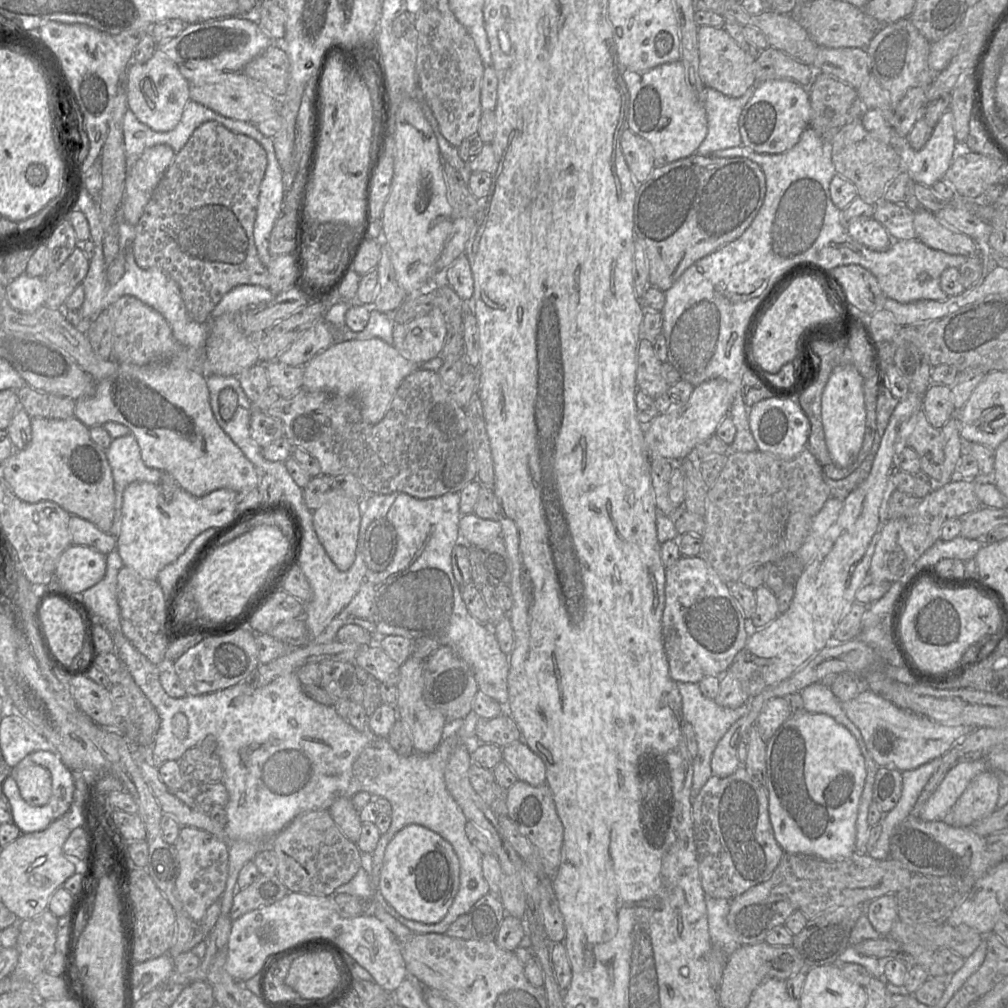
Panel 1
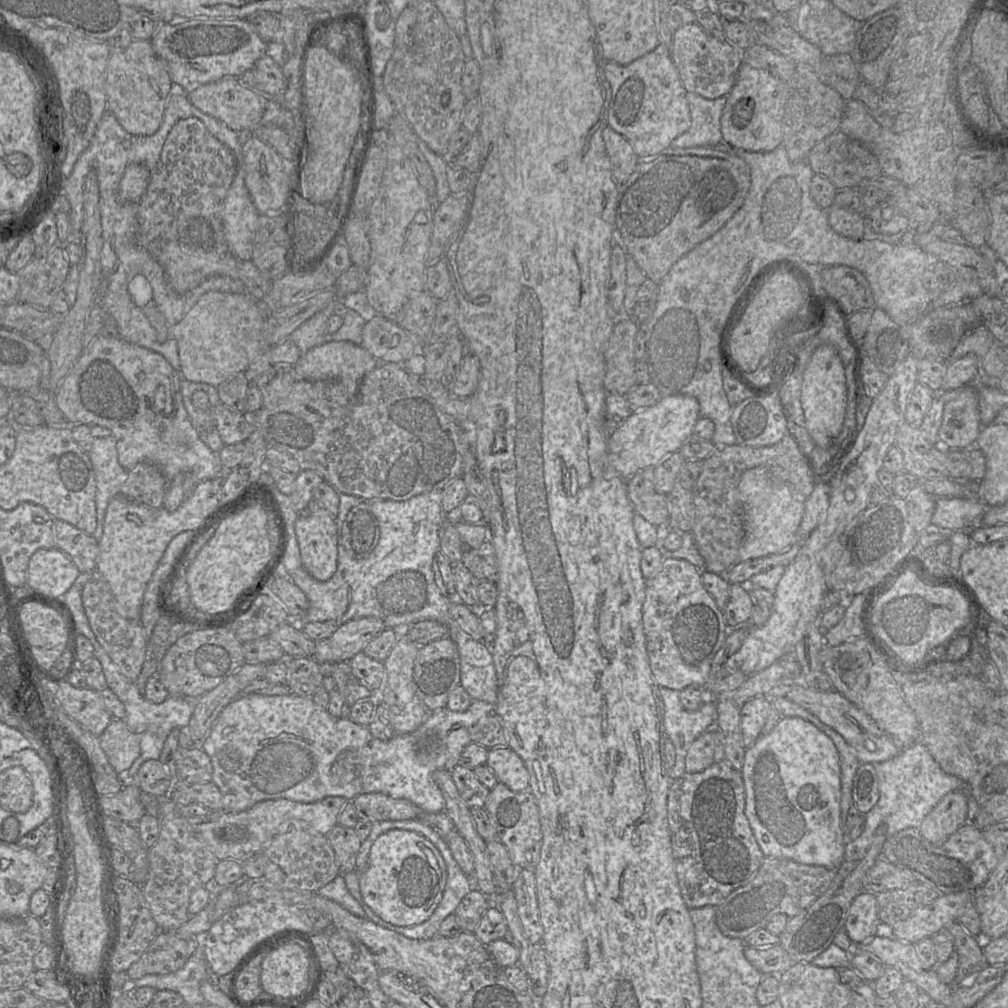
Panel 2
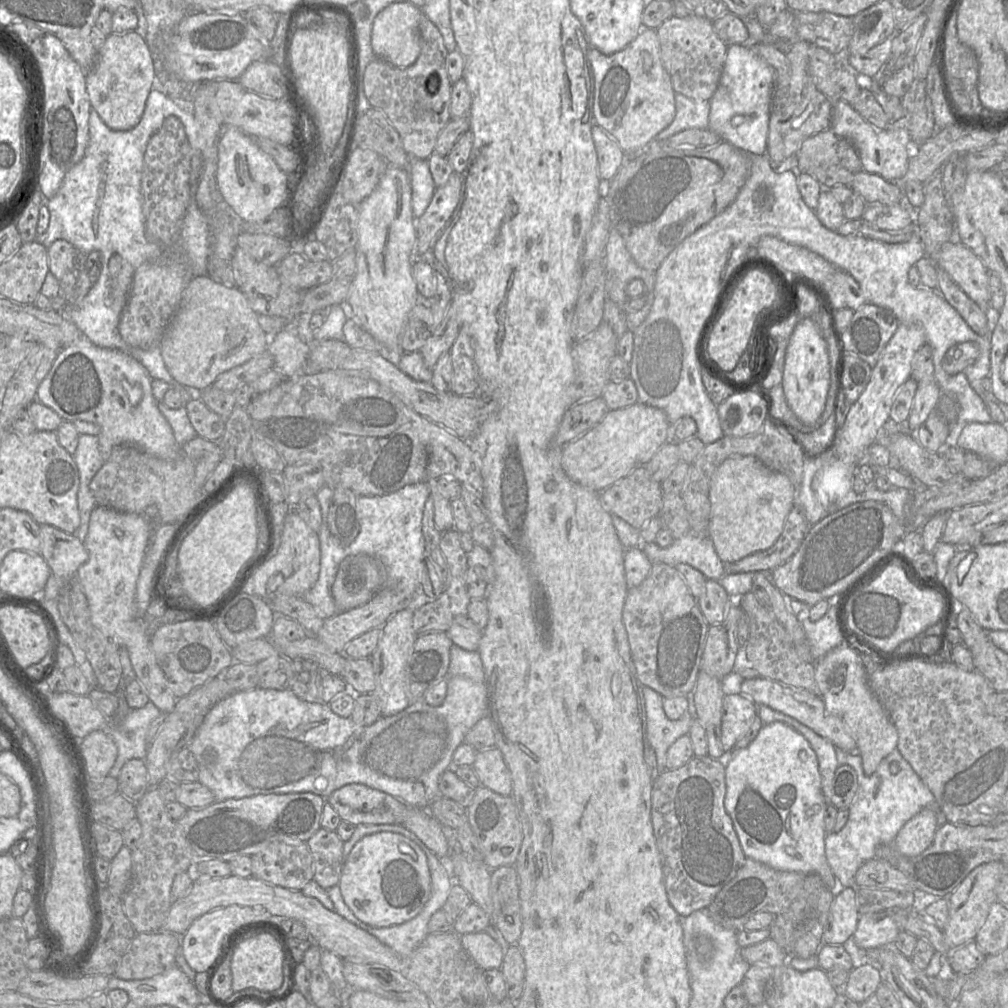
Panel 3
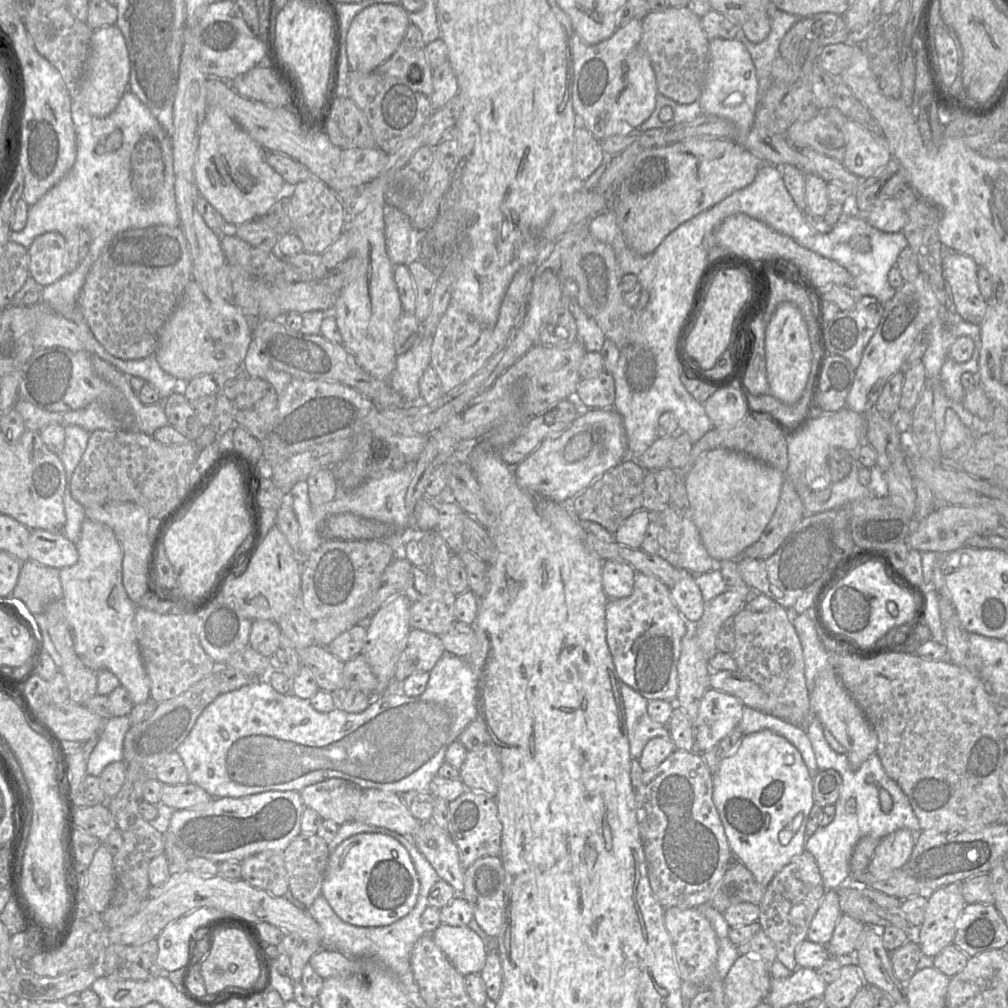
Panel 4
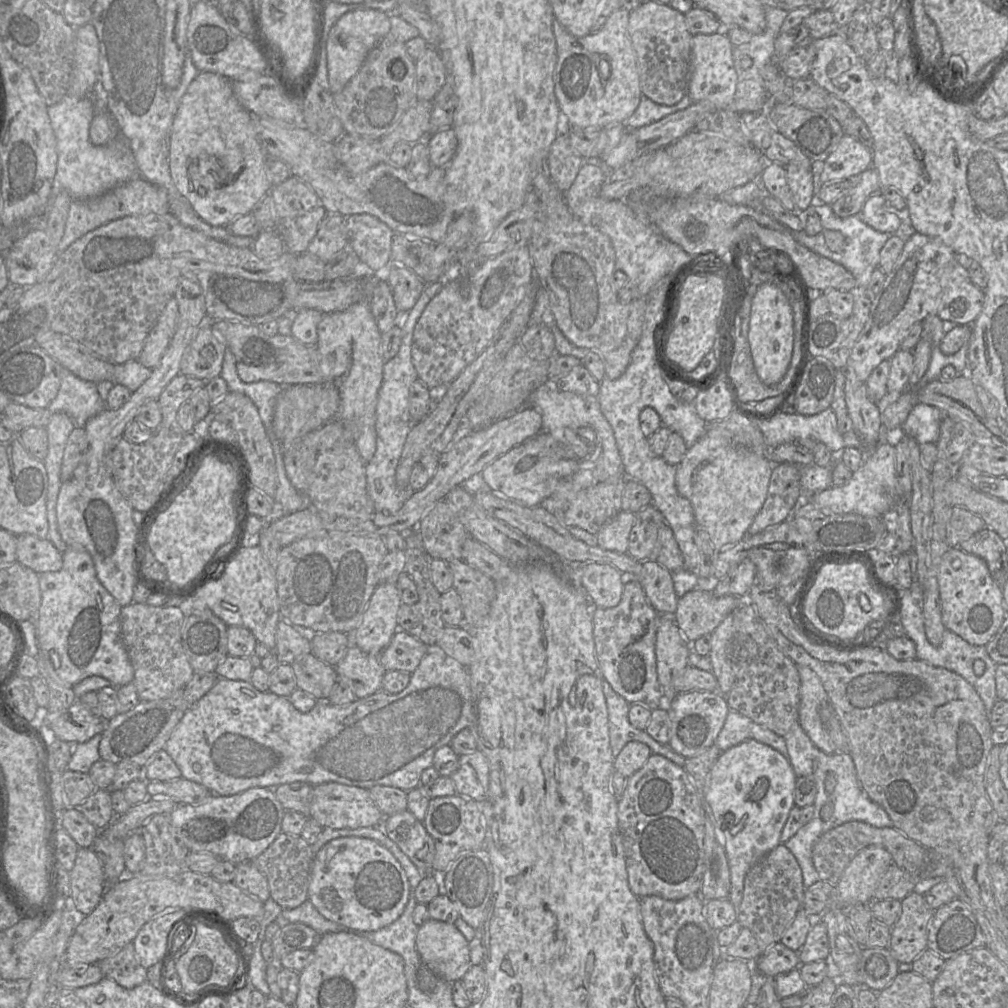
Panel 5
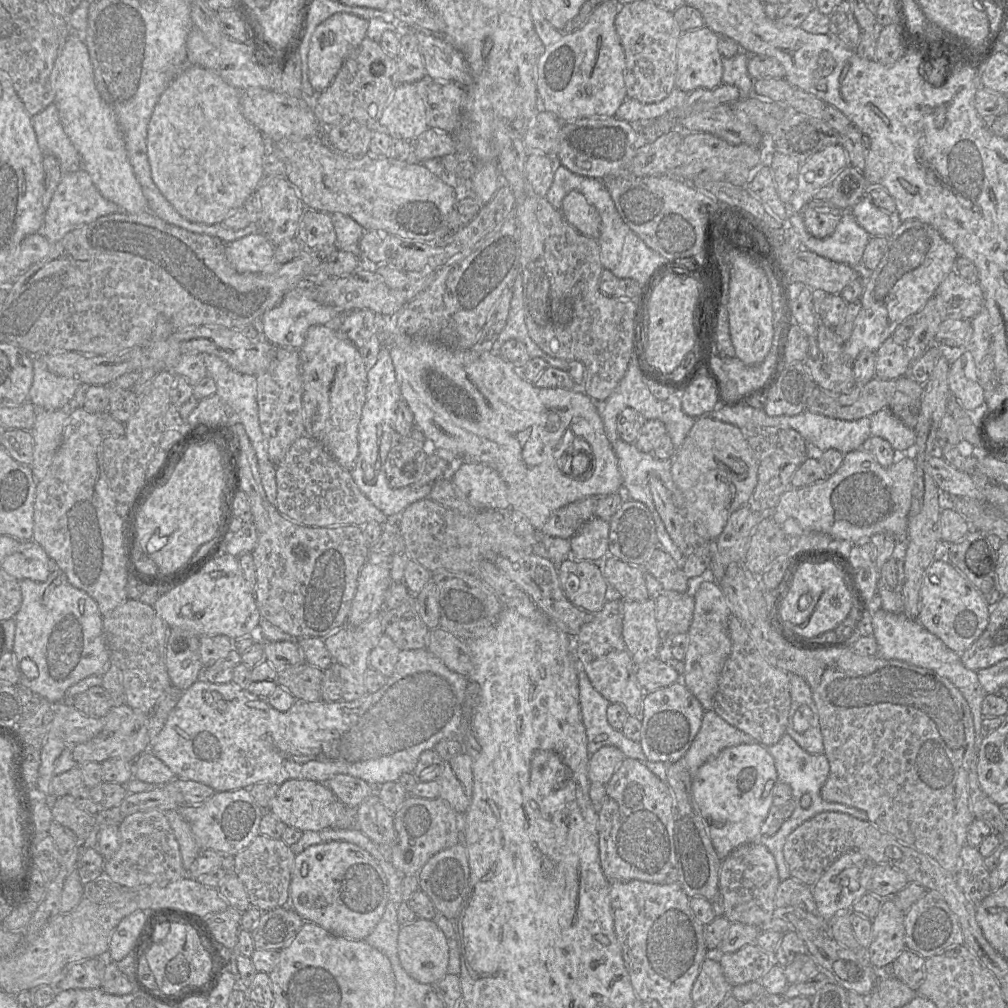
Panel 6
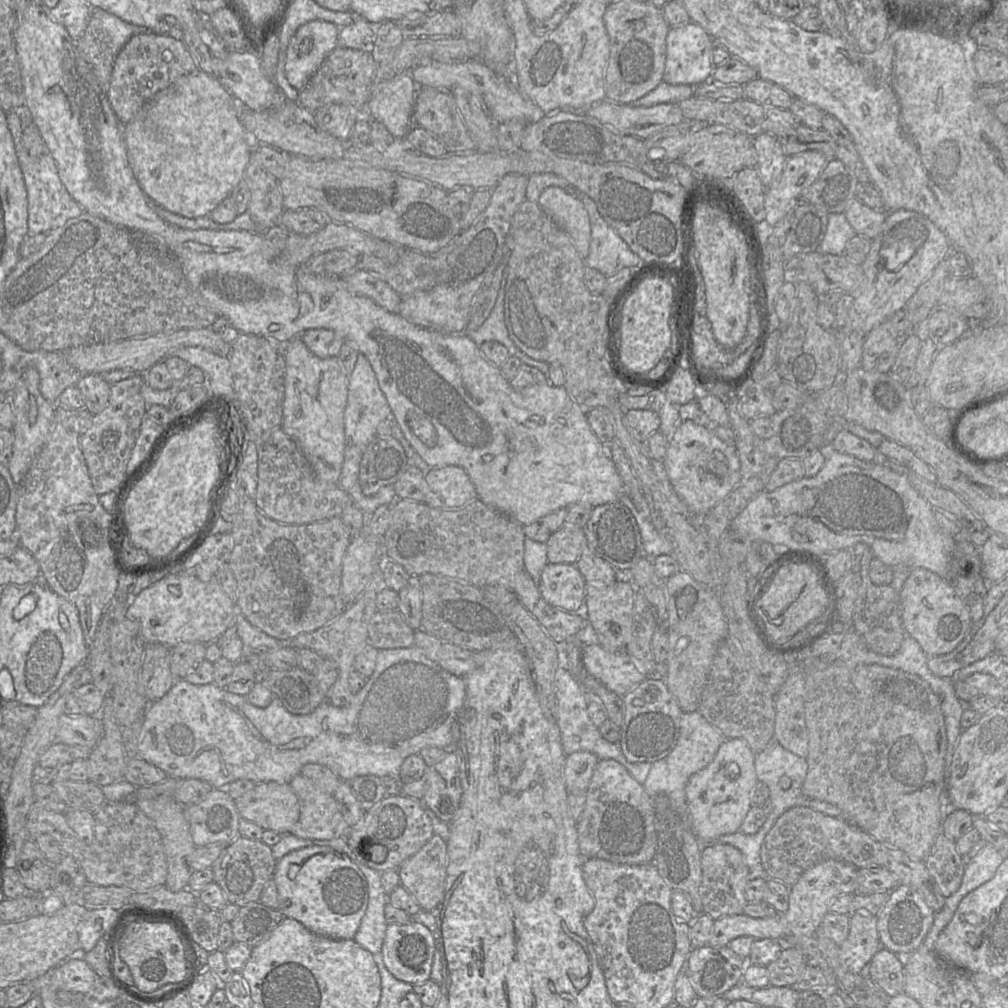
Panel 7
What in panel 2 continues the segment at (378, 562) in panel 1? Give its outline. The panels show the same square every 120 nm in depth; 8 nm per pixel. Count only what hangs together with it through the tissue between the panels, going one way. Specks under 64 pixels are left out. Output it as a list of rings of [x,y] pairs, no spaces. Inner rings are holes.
[[[366,501],[352,507],[343,520],[338,519],[338,545],[356,559],[366,558],[379,541],[380,529]]]

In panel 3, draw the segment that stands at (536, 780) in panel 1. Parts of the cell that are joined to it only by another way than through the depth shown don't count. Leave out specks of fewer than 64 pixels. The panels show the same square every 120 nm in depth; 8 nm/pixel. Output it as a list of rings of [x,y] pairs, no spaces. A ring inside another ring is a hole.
[[[490,748],[477,752],[472,768],[482,787],[502,796],[511,796],[511,774],[499,749]]]

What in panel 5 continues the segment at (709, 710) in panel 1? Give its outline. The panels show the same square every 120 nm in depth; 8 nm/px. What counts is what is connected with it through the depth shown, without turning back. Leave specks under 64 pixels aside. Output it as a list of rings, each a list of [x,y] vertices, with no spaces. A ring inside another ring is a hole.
[[[604,682],[603,689],[608,709],[610,745],[615,757],[626,744],[640,742],[647,745],[652,754],[664,756],[679,766],[684,765],[687,758],[654,740],[645,730],[631,725],[628,719],[630,703],[617,694],[607,682]]]

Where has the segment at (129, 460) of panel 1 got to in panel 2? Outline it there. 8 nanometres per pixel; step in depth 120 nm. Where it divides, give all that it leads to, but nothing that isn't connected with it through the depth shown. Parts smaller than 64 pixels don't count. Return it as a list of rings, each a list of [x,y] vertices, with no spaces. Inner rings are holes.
[[[113,436],[95,438],[88,455],[96,480],[97,527],[92,536],[99,540],[103,532],[107,506],[114,496],[119,495],[120,488],[126,481],[129,470],[119,464],[116,440]]]

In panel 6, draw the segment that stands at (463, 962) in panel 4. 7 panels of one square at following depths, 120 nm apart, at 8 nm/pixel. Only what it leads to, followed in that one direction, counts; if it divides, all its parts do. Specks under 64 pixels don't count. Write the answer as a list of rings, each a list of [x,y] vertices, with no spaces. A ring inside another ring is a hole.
[[[417,918],[412,923],[401,926],[397,953],[405,972],[420,983],[434,985],[448,974],[449,940],[433,920]]]

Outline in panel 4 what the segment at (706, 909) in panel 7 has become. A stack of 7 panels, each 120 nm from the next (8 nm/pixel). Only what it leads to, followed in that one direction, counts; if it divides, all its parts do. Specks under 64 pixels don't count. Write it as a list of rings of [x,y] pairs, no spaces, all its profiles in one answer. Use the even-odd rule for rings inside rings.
[[[807,851],[794,856],[765,887],[764,896],[758,905],[760,913],[757,923],[775,946],[776,961],[780,961],[791,970],[798,968],[795,949],[807,939],[811,921],[827,891],[829,890],[823,885],[816,862]]]

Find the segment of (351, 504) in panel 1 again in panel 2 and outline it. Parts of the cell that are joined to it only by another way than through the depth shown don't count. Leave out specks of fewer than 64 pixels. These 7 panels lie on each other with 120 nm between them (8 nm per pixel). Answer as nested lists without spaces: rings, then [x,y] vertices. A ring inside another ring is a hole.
[[[310,501],[307,508],[298,512],[294,531],[299,546],[301,563],[305,570],[319,581],[329,580],[337,569],[338,526],[337,515],[320,508]]]

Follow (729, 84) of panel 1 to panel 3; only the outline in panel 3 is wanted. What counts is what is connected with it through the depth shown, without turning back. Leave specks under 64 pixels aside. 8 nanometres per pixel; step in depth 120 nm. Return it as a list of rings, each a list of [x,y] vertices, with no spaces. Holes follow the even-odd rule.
[[[698,14],[672,16],[656,29],[656,33],[661,61],[674,91],[693,100],[710,100],[718,87],[728,48],[716,34],[711,20]]]

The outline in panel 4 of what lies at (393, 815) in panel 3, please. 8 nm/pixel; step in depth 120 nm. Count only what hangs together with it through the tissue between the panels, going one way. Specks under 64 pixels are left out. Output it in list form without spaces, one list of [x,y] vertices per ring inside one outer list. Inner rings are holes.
[[[330,779],[305,787],[299,793],[307,808],[316,811],[323,820],[331,820],[342,825],[355,822],[355,816],[360,805],[362,789],[343,779]]]

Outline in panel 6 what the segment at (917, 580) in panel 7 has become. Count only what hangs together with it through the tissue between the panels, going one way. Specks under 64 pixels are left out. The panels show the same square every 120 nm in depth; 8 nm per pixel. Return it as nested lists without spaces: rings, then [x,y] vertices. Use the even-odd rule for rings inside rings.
[[[937,559],[926,569],[919,592],[917,621],[953,651],[962,653],[981,636],[990,611],[980,592],[947,559]]]

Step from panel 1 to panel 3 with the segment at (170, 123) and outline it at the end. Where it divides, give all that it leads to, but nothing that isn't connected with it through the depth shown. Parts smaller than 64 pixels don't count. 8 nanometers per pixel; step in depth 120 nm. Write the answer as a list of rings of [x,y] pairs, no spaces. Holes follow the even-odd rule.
[[[135,31],[111,33],[86,76],[86,91],[92,110],[112,130],[132,129],[141,120],[153,89],[154,76],[153,55],[145,39]]]

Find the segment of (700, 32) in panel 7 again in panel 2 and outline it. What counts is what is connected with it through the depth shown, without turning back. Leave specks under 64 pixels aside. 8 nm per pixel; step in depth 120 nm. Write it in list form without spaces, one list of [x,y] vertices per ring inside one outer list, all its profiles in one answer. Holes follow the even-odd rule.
[[[743,62],[735,83],[727,95],[721,117],[723,142],[746,151],[772,151],[783,140],[783,117],[789,99],[787,82],[774,77],[766,70]]]

